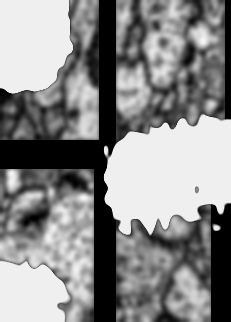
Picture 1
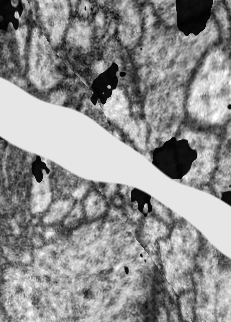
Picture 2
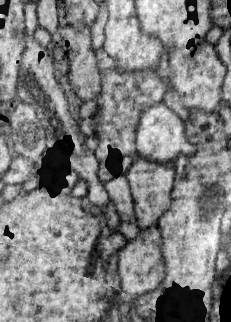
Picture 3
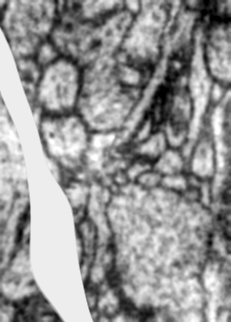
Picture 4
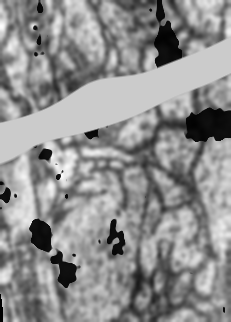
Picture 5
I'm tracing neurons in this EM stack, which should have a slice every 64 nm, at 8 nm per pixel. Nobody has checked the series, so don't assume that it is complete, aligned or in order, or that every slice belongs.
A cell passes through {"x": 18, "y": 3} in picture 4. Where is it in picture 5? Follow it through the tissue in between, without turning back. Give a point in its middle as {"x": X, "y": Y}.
{"x": 203, "y": 7}

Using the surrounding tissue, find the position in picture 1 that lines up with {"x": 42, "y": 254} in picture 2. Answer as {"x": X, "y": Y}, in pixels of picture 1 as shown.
{"x": 9, "y": 245}

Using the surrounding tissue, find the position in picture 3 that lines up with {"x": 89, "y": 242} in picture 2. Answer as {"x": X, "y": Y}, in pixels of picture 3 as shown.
{"x": 39, "y": 206}

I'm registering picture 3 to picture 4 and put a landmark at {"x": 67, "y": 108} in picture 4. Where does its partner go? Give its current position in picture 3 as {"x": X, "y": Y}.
{"x": 147, "y": 150}

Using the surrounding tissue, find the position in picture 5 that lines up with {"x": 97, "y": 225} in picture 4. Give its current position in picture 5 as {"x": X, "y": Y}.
{"x": 139, "y": 213}

